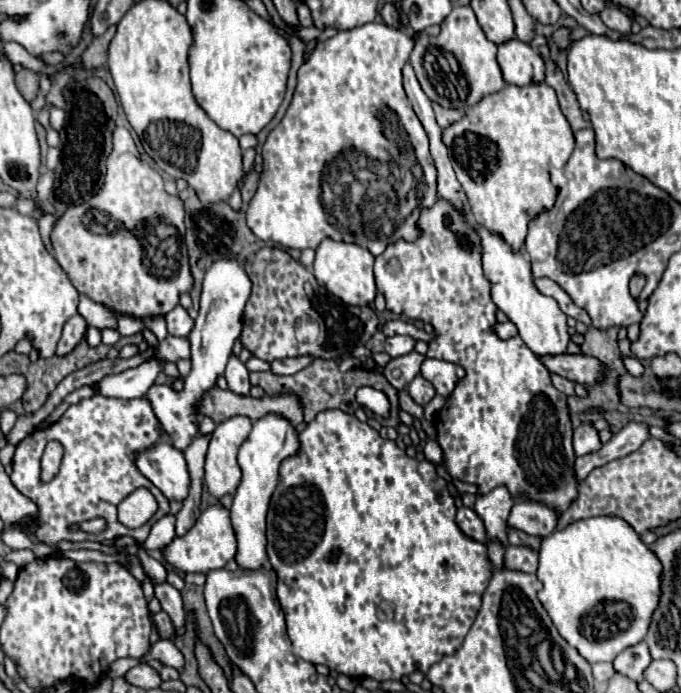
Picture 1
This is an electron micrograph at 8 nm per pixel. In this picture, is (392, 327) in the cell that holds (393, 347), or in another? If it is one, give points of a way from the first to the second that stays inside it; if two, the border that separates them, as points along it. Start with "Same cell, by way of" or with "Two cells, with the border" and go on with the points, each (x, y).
Two cells, with the border (386, 337), (396, 335), (407, 335), (411, 336), (411, 338), (414, 338), (416, 341)

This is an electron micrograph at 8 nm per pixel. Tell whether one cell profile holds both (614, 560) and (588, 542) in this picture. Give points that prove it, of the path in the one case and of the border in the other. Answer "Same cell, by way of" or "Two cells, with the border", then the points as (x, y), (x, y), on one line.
Same cell, by way of (613, 563)

